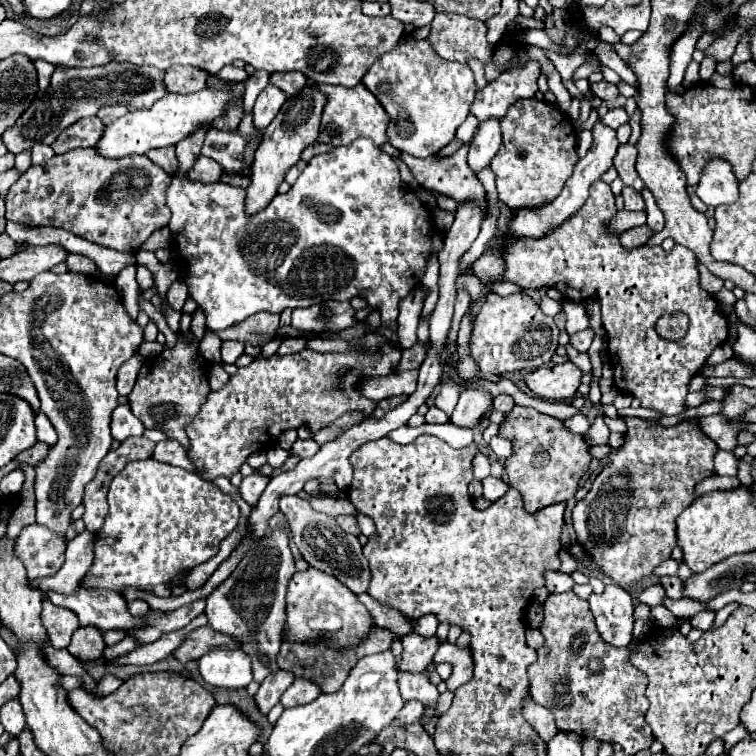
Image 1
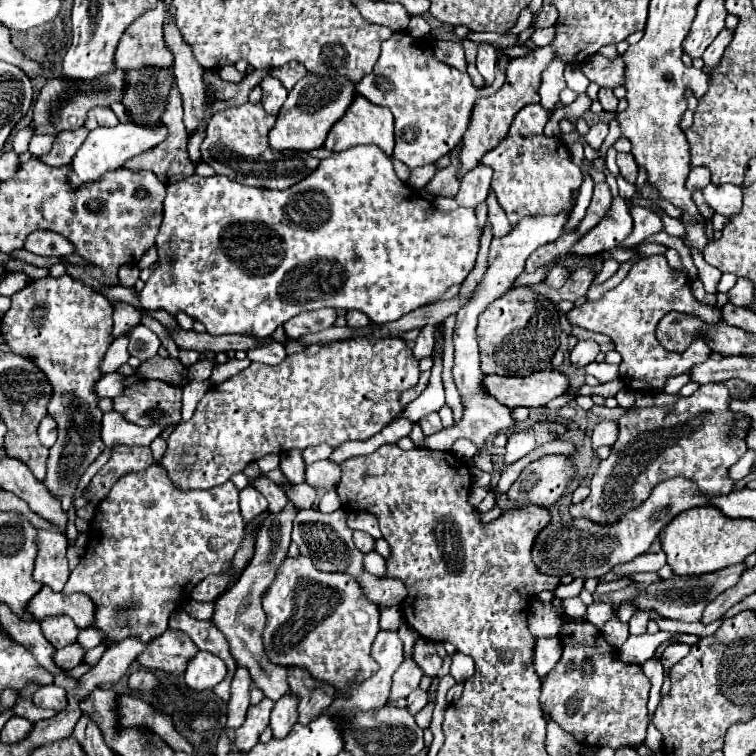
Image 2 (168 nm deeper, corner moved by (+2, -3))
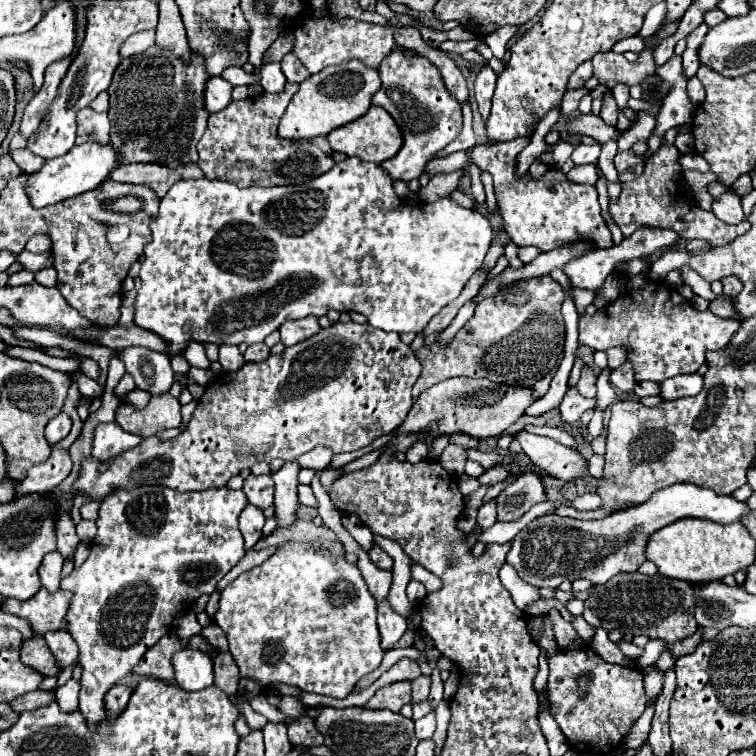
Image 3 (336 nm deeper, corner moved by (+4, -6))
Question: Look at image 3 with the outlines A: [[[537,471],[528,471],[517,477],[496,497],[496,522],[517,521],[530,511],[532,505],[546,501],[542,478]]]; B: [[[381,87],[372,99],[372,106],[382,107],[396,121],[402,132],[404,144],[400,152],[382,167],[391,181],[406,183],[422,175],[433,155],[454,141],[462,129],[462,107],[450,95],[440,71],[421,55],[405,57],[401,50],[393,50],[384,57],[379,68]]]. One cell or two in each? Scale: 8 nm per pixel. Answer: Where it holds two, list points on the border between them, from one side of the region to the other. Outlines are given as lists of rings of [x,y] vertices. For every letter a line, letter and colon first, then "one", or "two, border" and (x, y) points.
A: one
B: one

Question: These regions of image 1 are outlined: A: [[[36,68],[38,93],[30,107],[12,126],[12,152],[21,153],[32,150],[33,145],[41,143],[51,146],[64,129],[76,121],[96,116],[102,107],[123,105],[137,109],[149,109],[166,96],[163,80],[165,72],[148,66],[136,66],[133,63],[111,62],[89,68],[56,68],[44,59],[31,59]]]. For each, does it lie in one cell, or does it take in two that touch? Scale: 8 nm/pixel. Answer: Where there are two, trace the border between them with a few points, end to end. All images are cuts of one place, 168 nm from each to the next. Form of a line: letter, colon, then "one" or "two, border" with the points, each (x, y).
A: two, border (56, 68), (50, 77), (47, 87), (39, 90)

